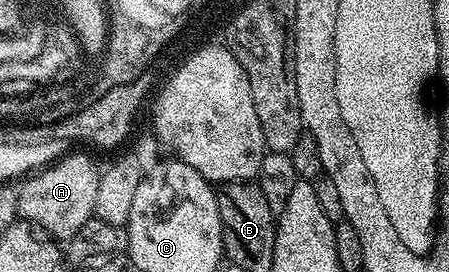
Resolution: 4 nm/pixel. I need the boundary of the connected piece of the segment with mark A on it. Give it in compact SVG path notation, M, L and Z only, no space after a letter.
M69 154L31 173L18 190L18 214L55 240L69 240L76 236L76 232L80 232L80 228L95 217L99 167L94 167L93 160L86 154Z

